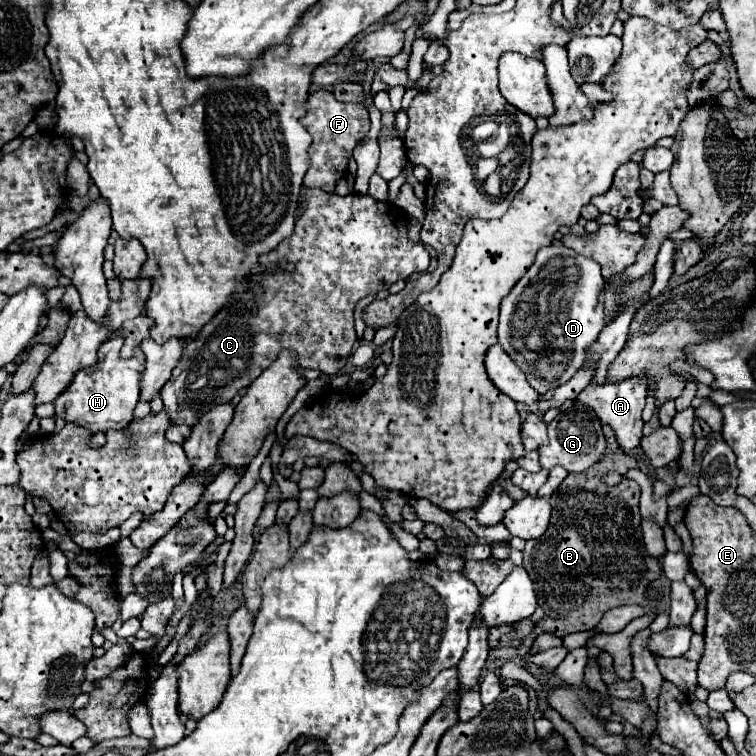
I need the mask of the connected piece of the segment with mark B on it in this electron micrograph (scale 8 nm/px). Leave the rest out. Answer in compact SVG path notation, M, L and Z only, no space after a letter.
M610 446L604 458L596 462L596 466L580 474L568 474L566 480L560 484L560 488L550 496L550 506L552 506L550 526L540 540L528 540L524 548L524 570L528 570L528 576L532 578L532 582L536 582L536 592L540 592L538 606L544 608L544 618L536 622L532 634L522 638L522 644L518 648L520 656L528 654L532 642L542 632L562 638L572 632L592 630L600 622L606 610L614 606L646 602L648 584L658 580L660 576L660 562L646 554L646 548L642 542L640 512L638 512L638 500L640 500L638 484L628 478L622 478L618 486L602 484L602 476L608 470L618 470L620 474L624 474L630 468L638 468L636 458L622 454L618 446L616 448Z

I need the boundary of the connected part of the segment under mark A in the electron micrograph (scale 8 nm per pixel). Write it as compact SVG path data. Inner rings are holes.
M628 378L618 384L602 384L602 386L590 384L576 396L576 400L590 406L594 414L600 418L600 422L614 430L622 452L628 452L640 446L642 426L644 426L642 410L646 406L646 378Z

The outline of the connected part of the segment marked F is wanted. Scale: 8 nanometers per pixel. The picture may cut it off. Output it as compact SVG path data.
M328 90L312 92L306 102L306 110L308 110L308 114L302 118L302 124L306 126L306 130L310 130L314 140L312 140L312 146L308 148L312 164L304 176L304 186L334 192L336 182L344 176L350 152L370 130L368 110L360 104L338 102L334 98L334 94Z

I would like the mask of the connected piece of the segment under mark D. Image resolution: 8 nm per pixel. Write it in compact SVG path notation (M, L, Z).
M552 244L538 252L536 262L504 298L498 342L538 394L568 382L584 364L586 350L604 328L604 283L598 262Z

